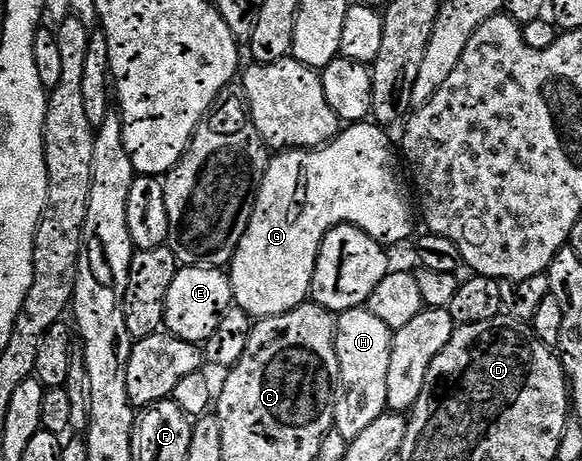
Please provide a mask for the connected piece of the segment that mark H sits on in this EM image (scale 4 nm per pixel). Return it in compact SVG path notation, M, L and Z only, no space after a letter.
M366 306L354 307L338 316L335 328L335 348L339 362L339 374L344 388L355 394L347 408L337 415L337 431L350 441L365 433L373 421L387 411L387 382L391 376L391 351L395 340L393 330L381 319L374 316Z

